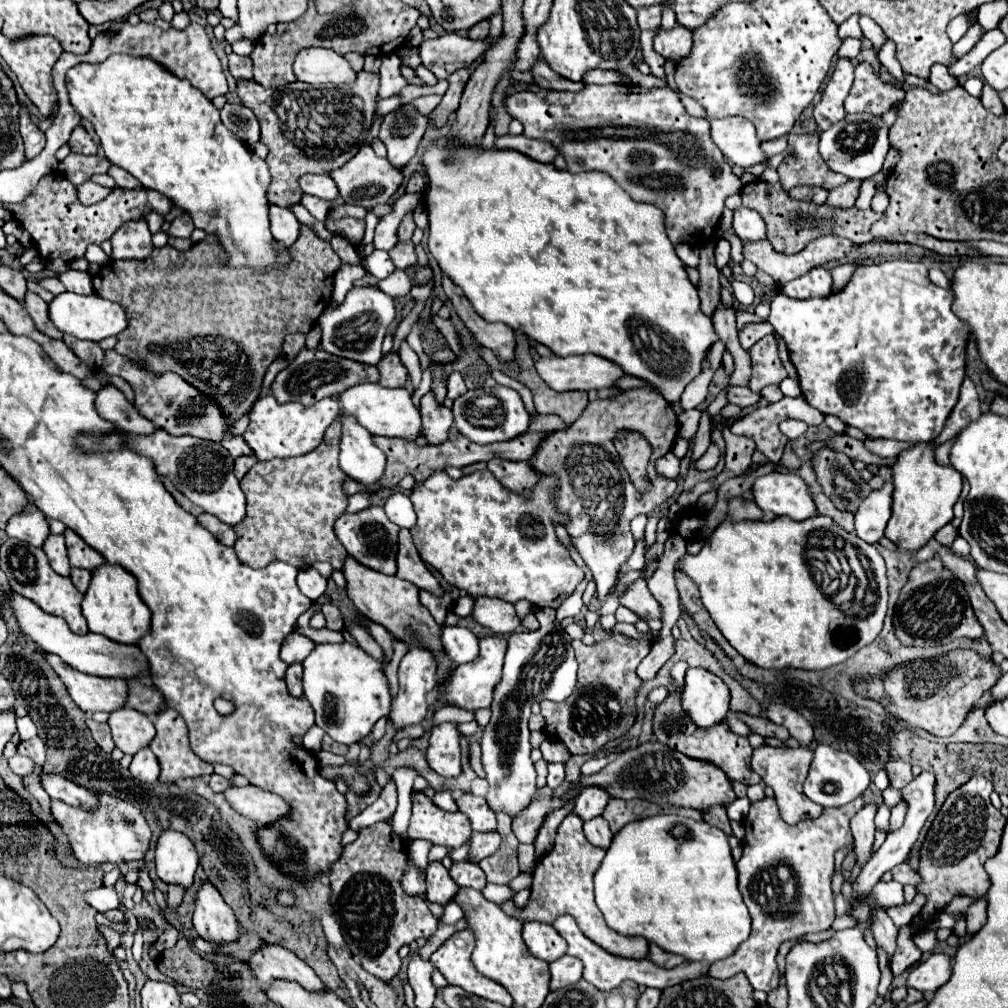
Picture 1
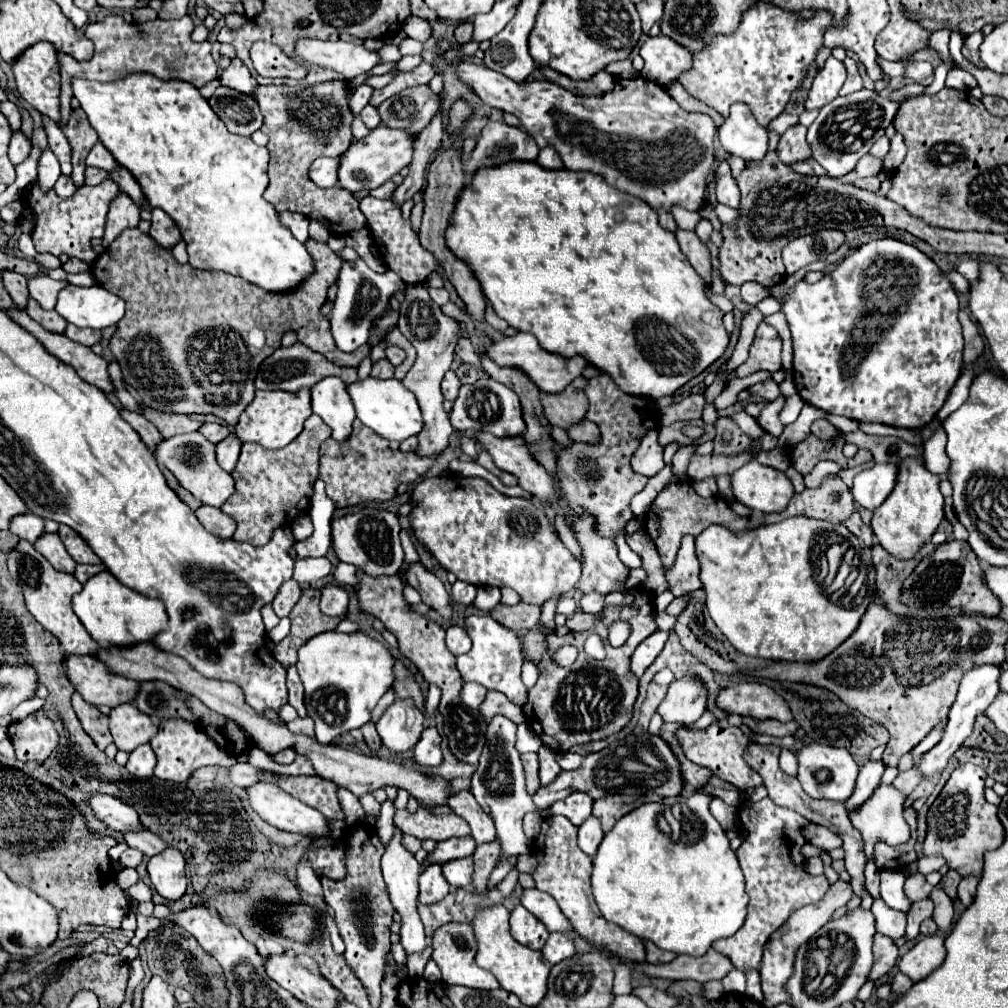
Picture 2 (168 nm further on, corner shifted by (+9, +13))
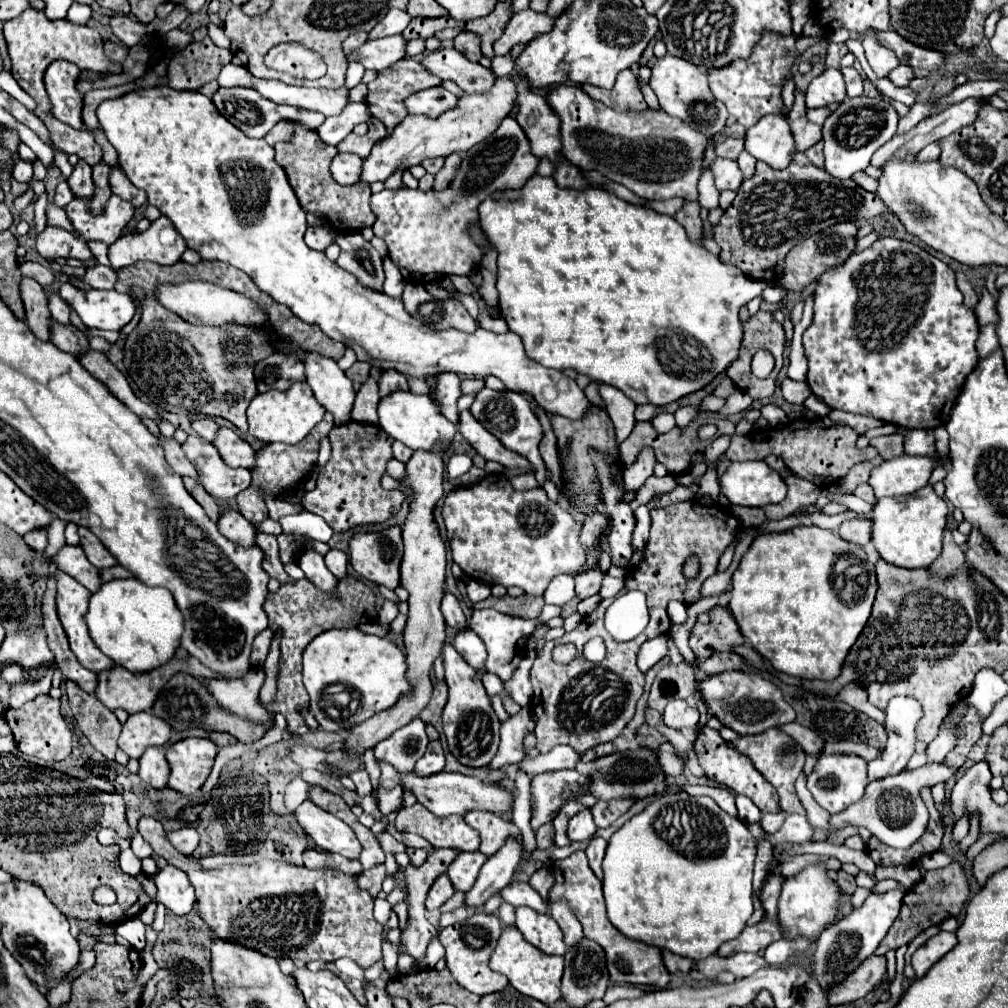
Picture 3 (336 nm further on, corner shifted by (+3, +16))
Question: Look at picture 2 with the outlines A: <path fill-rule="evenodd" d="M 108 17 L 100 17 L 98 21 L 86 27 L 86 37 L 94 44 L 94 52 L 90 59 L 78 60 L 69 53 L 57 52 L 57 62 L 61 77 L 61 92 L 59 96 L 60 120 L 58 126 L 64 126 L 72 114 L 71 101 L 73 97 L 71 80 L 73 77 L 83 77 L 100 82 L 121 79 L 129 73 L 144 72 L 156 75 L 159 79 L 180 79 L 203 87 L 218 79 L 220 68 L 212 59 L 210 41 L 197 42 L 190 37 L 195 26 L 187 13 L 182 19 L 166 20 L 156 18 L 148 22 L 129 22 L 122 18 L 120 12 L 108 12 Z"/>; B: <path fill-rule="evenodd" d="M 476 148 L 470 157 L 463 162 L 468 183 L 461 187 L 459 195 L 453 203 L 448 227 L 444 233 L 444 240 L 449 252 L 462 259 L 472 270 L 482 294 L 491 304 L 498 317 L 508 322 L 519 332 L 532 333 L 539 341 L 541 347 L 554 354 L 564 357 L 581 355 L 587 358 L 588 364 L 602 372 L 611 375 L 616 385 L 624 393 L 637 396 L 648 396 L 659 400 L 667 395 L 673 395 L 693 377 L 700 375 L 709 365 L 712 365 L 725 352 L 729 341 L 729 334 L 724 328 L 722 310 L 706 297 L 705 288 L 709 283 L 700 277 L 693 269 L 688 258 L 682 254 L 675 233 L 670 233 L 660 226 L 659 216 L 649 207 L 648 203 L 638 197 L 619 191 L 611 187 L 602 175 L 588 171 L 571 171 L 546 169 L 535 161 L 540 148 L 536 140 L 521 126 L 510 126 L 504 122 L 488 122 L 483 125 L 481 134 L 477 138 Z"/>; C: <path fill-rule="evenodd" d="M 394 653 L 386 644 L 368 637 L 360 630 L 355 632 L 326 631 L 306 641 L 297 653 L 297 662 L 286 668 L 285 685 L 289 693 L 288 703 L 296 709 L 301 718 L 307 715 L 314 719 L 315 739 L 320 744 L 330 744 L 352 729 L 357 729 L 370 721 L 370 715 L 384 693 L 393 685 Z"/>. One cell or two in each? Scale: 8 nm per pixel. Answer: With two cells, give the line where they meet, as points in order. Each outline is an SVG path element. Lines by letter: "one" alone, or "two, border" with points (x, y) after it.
A: one
B: two, border (534, 160), (512, 159), (496, 165), (481, 166), (469, 178)
C: two, border (295, 665), (303, 687), (303, 702), (307, 714)

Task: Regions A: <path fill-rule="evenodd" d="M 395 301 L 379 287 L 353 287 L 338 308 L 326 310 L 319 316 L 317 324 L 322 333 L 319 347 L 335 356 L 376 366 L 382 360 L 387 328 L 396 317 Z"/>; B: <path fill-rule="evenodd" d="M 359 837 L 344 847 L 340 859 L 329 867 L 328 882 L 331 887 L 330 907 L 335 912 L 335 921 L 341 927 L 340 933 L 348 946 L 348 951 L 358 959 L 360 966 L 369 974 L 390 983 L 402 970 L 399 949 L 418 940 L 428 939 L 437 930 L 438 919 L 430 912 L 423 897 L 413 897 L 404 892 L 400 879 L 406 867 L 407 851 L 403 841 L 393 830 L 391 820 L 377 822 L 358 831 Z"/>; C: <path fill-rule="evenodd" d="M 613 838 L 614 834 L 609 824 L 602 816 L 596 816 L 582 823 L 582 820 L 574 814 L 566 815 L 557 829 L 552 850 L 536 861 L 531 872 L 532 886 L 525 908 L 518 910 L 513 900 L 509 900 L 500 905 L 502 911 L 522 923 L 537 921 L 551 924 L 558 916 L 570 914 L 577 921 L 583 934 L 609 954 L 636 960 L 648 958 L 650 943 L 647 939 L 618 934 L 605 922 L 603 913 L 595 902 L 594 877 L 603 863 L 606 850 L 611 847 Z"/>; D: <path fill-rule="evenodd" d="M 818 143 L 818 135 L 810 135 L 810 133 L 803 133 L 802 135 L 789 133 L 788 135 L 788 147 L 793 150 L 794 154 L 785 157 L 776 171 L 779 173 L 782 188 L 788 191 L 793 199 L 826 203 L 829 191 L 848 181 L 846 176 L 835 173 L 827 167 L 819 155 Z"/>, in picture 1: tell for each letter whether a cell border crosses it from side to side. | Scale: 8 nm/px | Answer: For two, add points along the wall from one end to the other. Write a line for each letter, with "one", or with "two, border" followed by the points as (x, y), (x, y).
A: one
B: one
C: two, border (583, 823), (582, 830), (586, 839), (591, 844), (601, 847), (605, 851)
D: two, border (788, 191), (793, 186), (819, 186), (824, 187), (828, 191)

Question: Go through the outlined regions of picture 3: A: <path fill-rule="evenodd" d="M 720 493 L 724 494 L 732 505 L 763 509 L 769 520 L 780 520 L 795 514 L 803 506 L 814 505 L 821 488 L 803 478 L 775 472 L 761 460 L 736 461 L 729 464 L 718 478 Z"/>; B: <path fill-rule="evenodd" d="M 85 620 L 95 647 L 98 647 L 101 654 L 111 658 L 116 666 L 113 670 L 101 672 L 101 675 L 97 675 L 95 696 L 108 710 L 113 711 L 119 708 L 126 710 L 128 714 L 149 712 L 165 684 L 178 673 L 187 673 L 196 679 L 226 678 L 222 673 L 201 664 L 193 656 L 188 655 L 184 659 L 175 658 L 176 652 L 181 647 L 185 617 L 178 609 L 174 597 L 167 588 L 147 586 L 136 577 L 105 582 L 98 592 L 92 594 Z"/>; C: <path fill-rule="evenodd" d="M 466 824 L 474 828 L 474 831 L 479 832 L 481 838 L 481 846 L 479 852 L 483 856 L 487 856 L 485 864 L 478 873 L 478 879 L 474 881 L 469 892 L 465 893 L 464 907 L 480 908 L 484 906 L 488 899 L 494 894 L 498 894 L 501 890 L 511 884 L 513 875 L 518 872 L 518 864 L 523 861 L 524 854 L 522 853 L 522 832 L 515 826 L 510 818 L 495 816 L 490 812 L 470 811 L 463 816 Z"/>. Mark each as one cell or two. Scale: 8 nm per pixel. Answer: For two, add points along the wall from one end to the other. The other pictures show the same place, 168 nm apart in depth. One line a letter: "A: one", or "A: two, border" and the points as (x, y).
A: two, border (784, 476), (786, 486), (785, 497), (781, 501), (765, 505), (763, 508)
B: two, border (174, 658), (152, 670), (142, 673), (133, 673), (124, 667), (116, 666)
C: two, border (521, 844), (513, 837), (510, 837), (494, 853), (487, 857)

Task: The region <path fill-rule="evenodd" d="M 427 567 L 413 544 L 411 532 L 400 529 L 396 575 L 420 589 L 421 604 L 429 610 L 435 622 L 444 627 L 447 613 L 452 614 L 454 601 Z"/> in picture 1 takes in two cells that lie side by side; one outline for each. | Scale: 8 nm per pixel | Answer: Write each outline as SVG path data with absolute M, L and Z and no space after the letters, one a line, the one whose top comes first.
M405 528L400 529L396 575L420 590L442 596L444 589L427 567L426 562L420 558L419 551L413 544L411 532Z
M420 590L419 597L421 604L429 610L435 622L439 626L444 627L444 620L447 617L447 613L452 614L453 611L454 601L450 597L450 594L444 591L442 596L437 596L436 593Z

